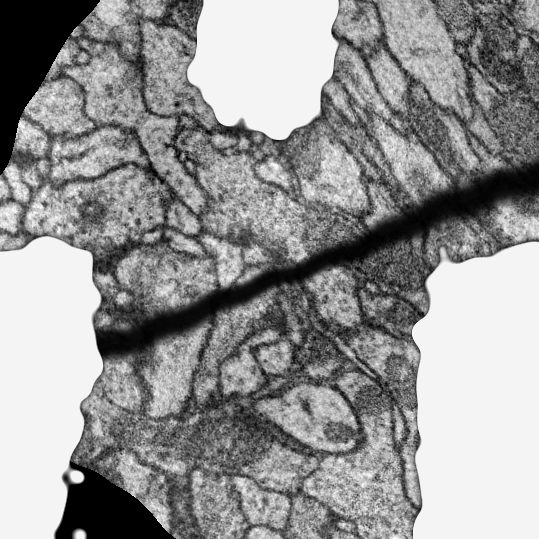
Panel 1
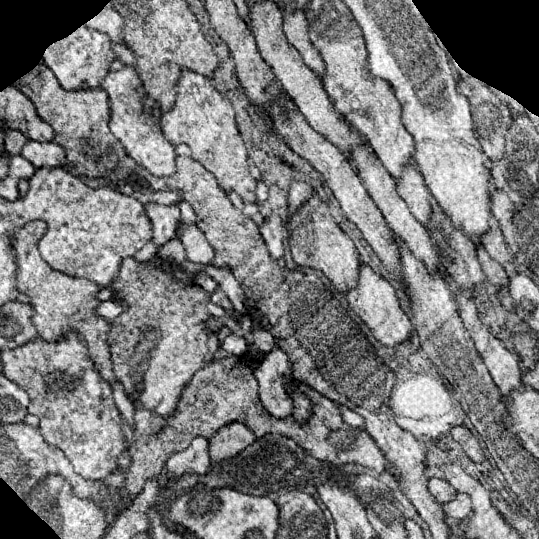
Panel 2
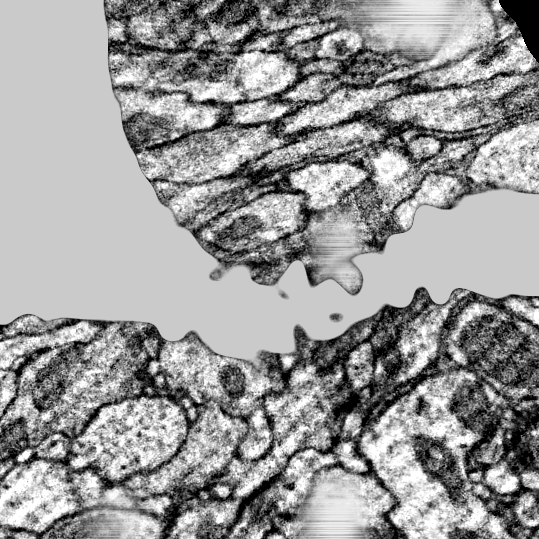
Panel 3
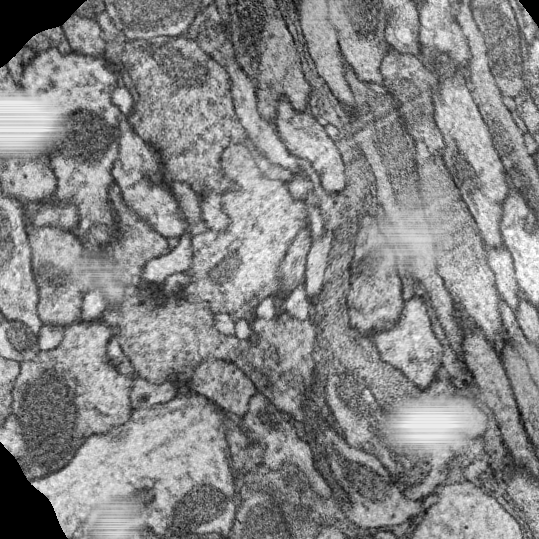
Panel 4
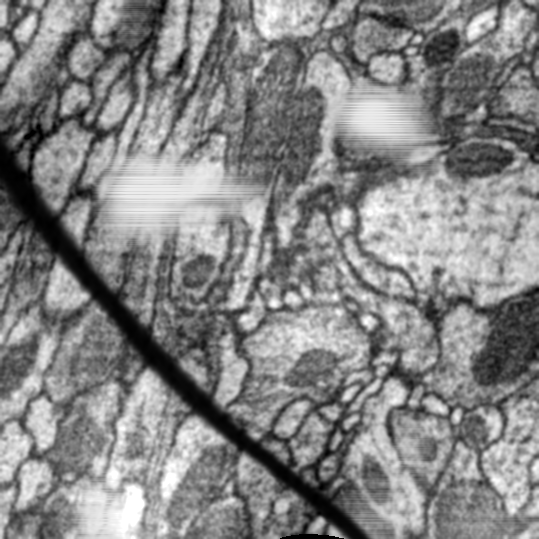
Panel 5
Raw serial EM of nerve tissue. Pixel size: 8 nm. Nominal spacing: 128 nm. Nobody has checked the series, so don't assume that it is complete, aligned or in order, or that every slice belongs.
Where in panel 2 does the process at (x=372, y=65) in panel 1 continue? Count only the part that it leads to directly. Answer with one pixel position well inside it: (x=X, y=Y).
(x=411, y=187)

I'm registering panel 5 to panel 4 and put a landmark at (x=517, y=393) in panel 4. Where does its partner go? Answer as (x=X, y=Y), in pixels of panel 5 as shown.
(x=169, y=82)

